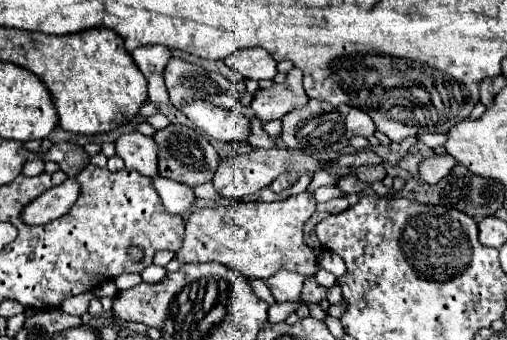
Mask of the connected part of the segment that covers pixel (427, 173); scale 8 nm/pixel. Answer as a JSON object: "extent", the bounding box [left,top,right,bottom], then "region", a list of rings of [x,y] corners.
{"extent":[418,155,456,183],"region":[[[434,155],[434,157],[428,157],[420,163],[418,167],[418,173],[420,173],[420,179],[424,183],[438,183],[442,177],[446,177],[446,173],[450,173],[450,169],[456,165],[454,157],[450,155]]]}

